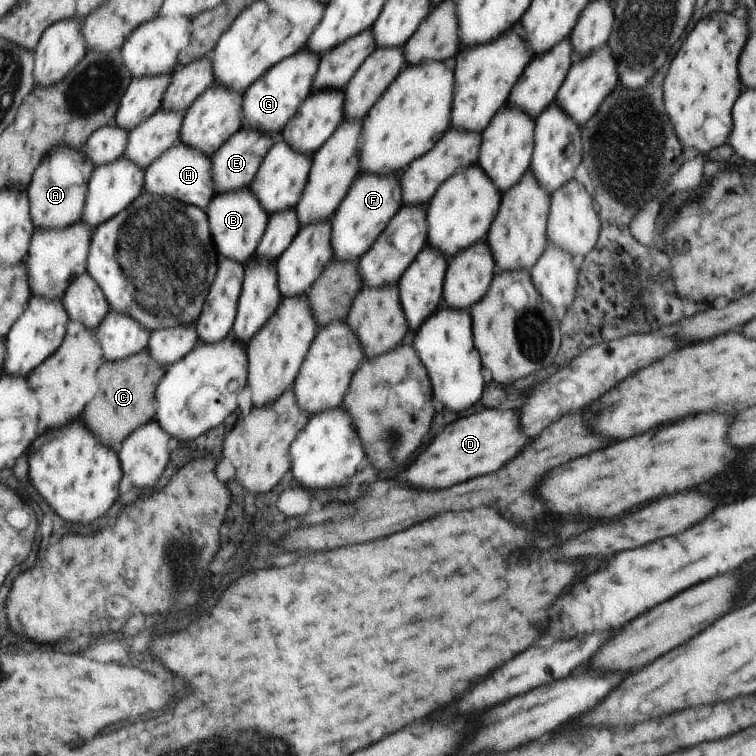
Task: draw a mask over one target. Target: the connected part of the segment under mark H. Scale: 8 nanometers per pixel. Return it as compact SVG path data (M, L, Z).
M179 141L160 156L159 160L148 166L146 191L153 196L167 196L206 211L216 196L214 160L211 156L207 156L207 152L199 152L199 148Z

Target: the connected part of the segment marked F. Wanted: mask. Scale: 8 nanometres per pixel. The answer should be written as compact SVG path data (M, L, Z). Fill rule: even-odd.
M359 173L358 176L359 178L356 177L351 183L351 188L348 188L345 198L341 200L337 212L331 218L335 220L331 248L335 248L337 262L357 261L369 250L373 240L383 232L383 228L387 226L391 216L397 214L399 208L399 186L402 184L395 176L387 176L387 174L363 176L363 173Z

